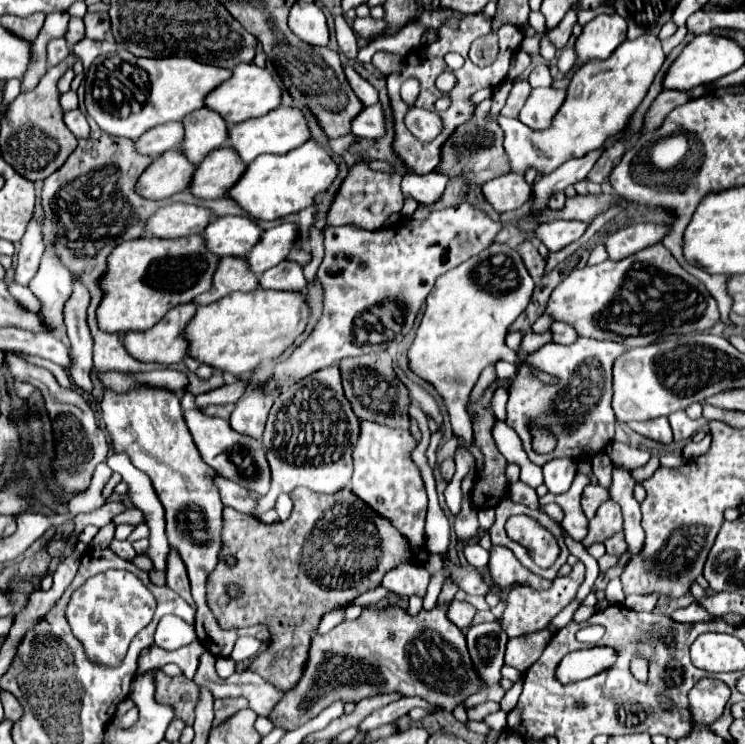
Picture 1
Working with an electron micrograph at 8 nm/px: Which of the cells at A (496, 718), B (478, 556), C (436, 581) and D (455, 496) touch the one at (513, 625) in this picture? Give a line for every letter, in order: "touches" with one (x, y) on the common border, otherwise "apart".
A: apart
B: apart
C: apart
D: apart

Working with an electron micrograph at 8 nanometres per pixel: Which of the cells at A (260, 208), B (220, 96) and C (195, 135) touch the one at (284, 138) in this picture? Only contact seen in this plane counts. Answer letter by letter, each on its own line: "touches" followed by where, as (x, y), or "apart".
A: touches (279, 154)
B: touches (254, 117)
C: touches (228, 136)

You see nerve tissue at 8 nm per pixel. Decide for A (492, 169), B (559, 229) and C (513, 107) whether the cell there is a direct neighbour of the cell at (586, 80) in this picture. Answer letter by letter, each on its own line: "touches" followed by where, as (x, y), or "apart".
A: touches (503, 145)
B: apart
C: touches (508, 116)

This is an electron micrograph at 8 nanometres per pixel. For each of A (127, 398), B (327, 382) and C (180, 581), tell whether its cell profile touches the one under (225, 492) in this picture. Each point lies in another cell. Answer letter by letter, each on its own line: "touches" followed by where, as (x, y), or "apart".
A: touches (217, 490)
B: touches (254, 506)
C: apart

